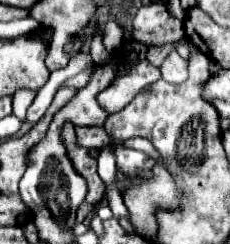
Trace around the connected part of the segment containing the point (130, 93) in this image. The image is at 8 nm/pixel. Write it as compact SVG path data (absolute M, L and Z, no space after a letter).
M147 60L137 62L135 66L131 66L129 72L125 72L123 76L117 76L105 90L101 90L101 94L97 96L97 102L105 112L115 114L123 110L135 98L137 92L157 82L159 78L161 78L159 68L151 66Z

